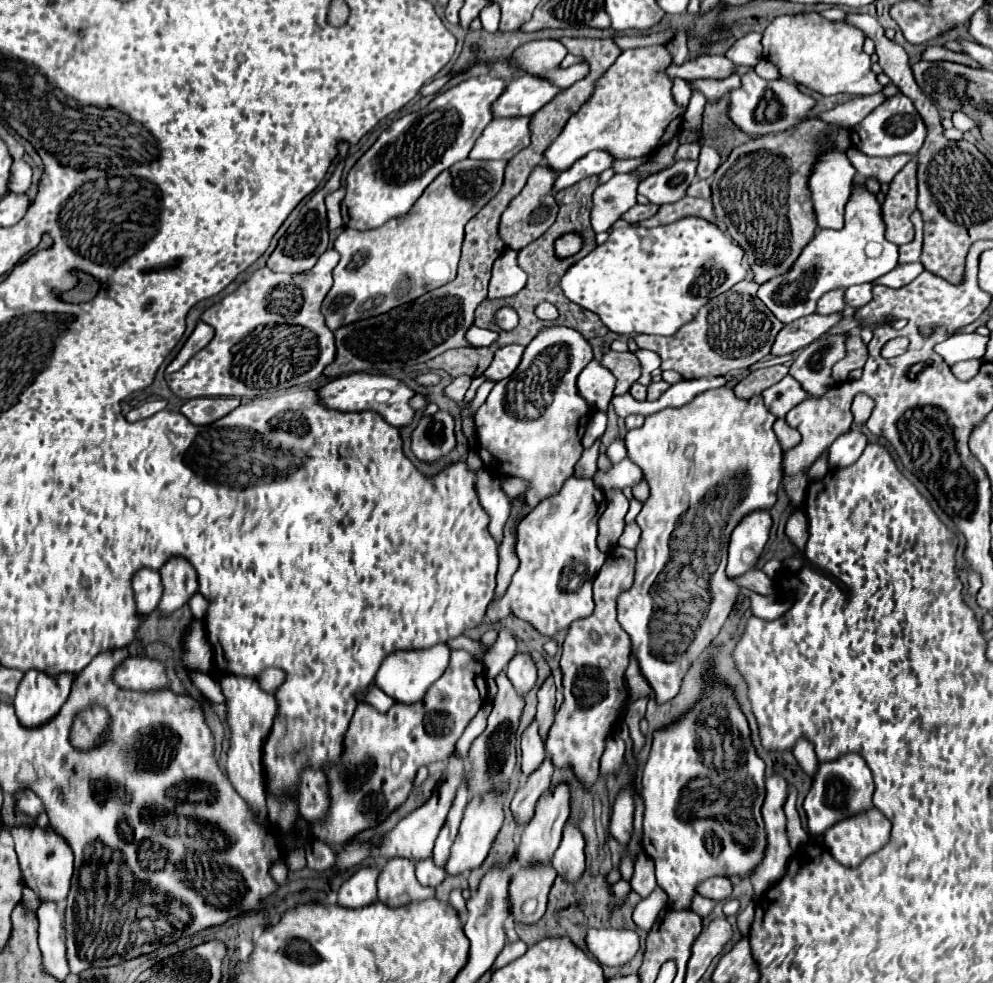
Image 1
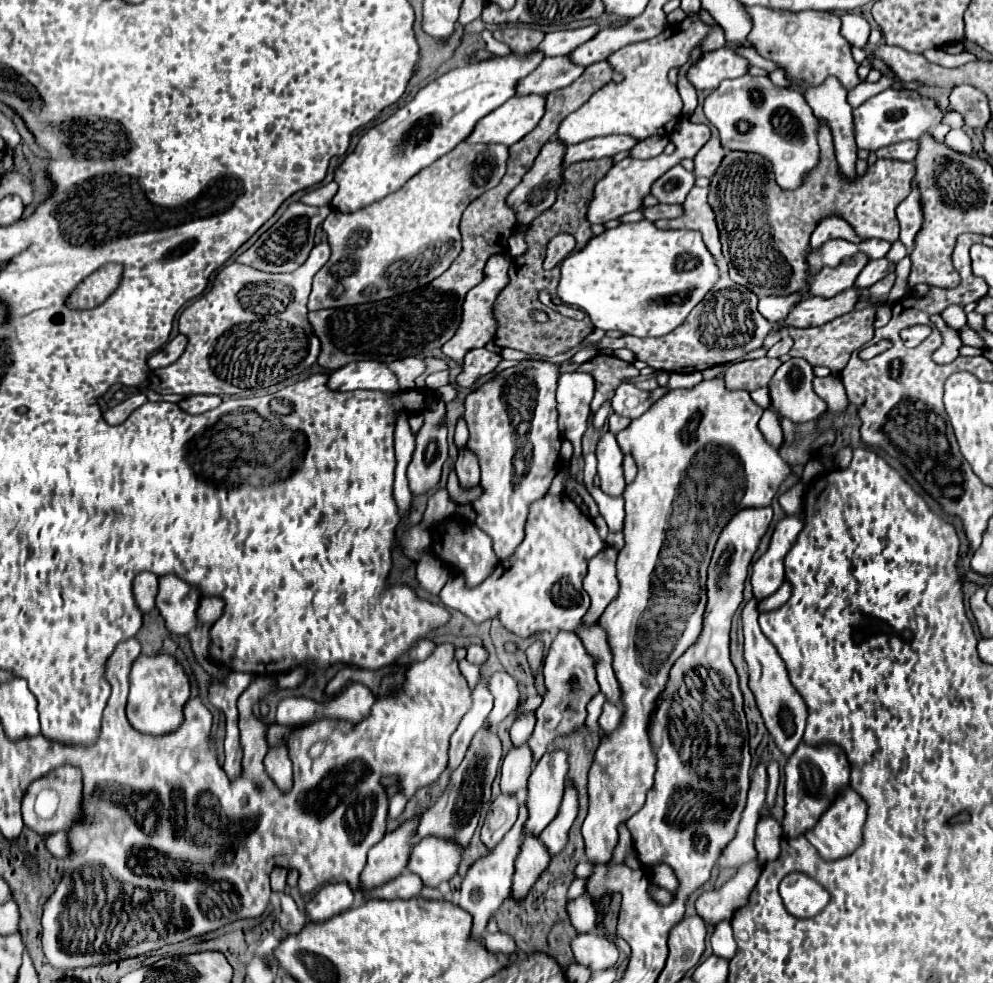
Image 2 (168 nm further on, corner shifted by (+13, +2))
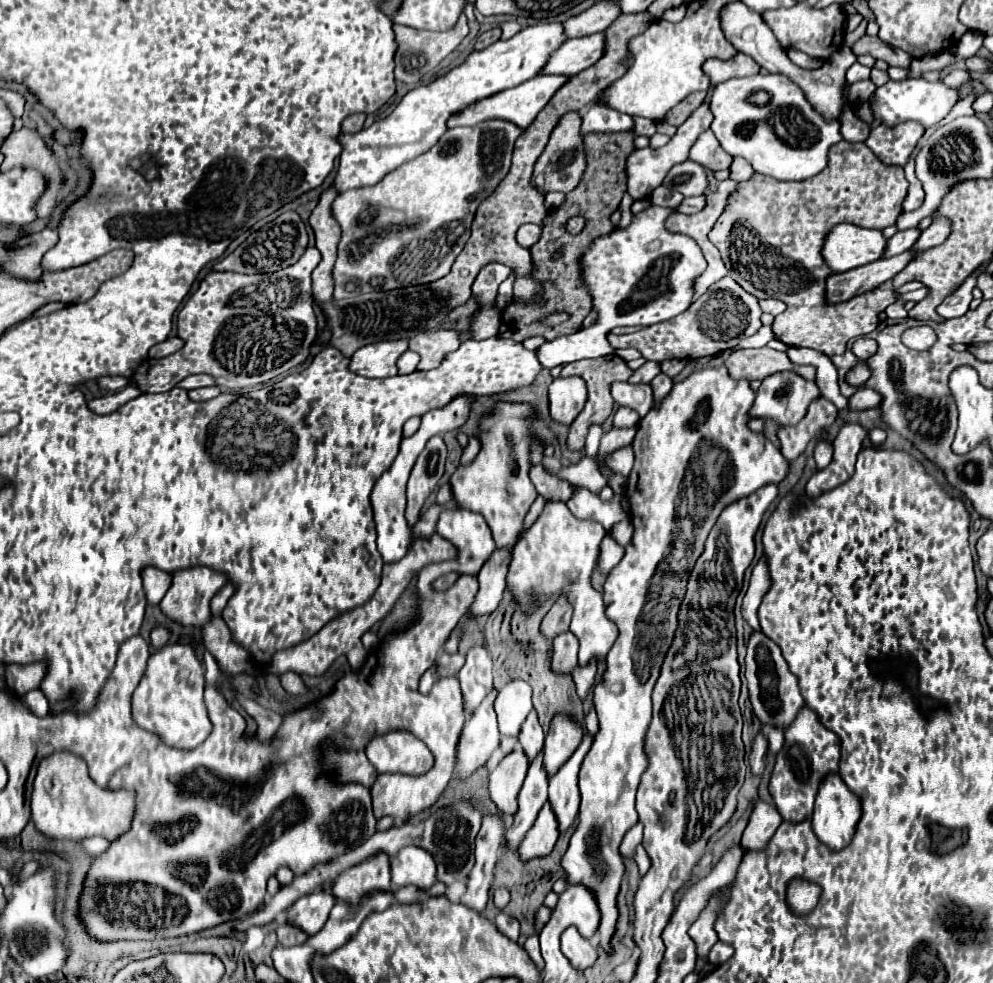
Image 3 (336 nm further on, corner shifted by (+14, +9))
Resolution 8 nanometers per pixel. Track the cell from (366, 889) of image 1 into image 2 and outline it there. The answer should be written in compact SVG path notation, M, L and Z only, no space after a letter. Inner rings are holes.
M331 883L321 887L305 905L305 913L309 921L327 921L327 917L333 917L335 913L345 913L355 903L355 895L351 887L341 883Z

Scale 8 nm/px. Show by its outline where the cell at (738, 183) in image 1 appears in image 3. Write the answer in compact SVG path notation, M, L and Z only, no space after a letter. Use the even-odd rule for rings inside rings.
M840 142L830 146L828 150L826 170L822 170L822 174L810 180L778 182L776 178L754 172L748 180L738 182L736 192L730 194L722 216L710 232L710 242L720 250L730 278L734 278L746 292L756 294L758 298L778 298L786 304L786 310L776 316L772 326L774 336L778 340L782 340L789 347L814 348L826 356L844 354L848 340L866 336L868 332L876 330L880 322L878 314L886 310L886 306L894 304L898 296L892 288L874 288L848 302L828 306L824 302L824 282L830 276L830 268L826 266L820 254L824 234L828 234L828 230L840 222L850 222L874 230L894 226L898 214L902 212L906 190L908 180L904 176L902 166L888 166L884 162L878 162L874 152L866 144Z

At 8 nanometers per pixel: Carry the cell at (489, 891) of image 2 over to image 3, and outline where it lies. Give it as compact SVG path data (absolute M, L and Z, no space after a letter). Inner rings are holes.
M538 754L538 758L530 762L528 776L518 794L518 810L512 818L510 828L506 830L508 848L518 848L526 832L532 828L540 808L546 804L546 790L548 790L548 774L542 768L542 754Z

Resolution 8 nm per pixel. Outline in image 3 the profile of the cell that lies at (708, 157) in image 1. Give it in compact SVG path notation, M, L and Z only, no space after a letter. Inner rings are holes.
M706 130L696 144L690 148L690 160L710 168L710 170L726 170L730 168L732 156L726 154L720 146L720 142L714 138L714 132Z

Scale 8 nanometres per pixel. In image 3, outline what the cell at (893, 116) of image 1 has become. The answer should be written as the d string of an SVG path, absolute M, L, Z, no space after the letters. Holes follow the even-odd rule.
M922 78L920 80L900 80L900 82L890 80L884 86L876 88L874 102L870 104L870 108L872 108L874 120L878 120L880 124L888 128L894 128L908 120L914 120L922 124L924 128L930 128L938 124L950 112L956 100L958 100L958 90L948 88L944 82L928 82Z

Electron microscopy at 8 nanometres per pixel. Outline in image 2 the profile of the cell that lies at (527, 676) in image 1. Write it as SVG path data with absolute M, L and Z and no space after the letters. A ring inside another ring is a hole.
M505 671L491 675L489 687L491 687L491 693L495 697L495 705L487 717L487 727L497 729L499 723L517 707L519 691L517 691L517 681L513 681Z

